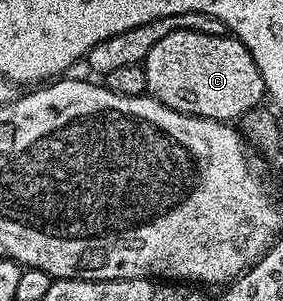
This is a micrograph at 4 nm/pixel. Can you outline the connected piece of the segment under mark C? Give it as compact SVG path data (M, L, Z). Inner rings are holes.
M176 30L171 36L163 36L147 52L143 65L148 97L175 112L232 123L244 119L250 110L258 109L266 97L263 76L255 60L251 60L251 52L228 33L203 36L203 32Z

